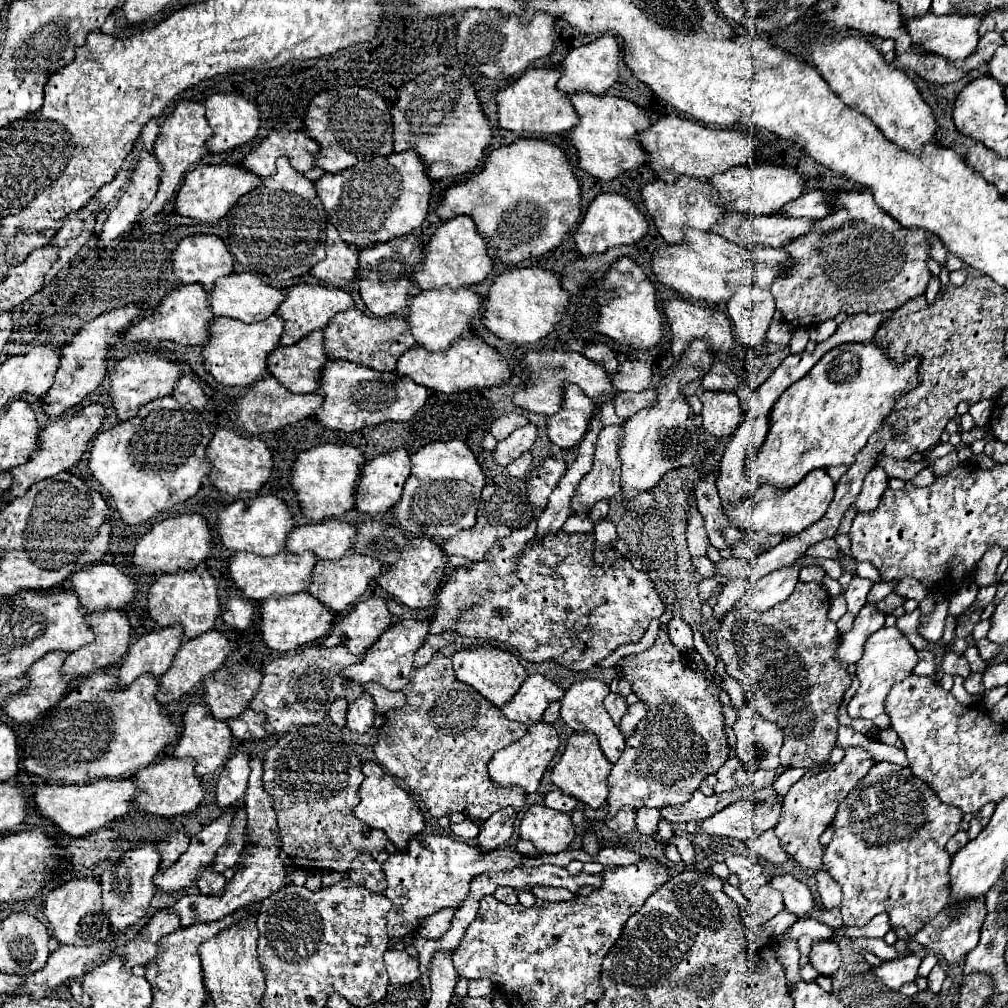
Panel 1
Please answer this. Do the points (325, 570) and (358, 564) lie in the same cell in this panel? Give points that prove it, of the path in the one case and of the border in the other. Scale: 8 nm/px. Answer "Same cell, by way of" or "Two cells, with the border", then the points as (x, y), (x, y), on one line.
Same cell, by way of (341, 573)

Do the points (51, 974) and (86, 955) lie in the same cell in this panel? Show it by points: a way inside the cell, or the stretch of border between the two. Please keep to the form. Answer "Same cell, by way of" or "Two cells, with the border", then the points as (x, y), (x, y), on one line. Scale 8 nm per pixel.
Same cell, by way of (70, 968)

